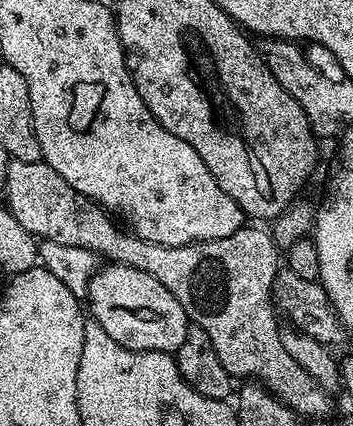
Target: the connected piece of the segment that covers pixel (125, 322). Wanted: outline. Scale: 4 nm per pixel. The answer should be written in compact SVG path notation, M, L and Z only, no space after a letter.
M113 262L103 266L96 270L87 287L85 299L91 302L90 318L99 323L117 345L130 351L178 351L189 326L181 301L177 301L177 297L173 297L157 277L141 269Z

